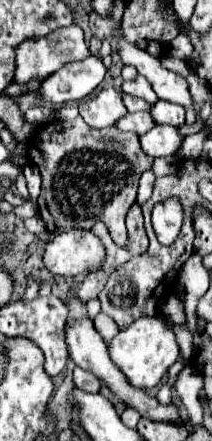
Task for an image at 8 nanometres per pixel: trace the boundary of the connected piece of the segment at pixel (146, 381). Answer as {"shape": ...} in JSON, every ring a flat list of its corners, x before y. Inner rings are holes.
{"shape":[[139,318,127,330,119,332,109,344,109,356,125,374,127,382,145,390,151,390,161,382,169,366,177,360,177,354,179,344,175,340,175,332,169,330,161,318]]}

